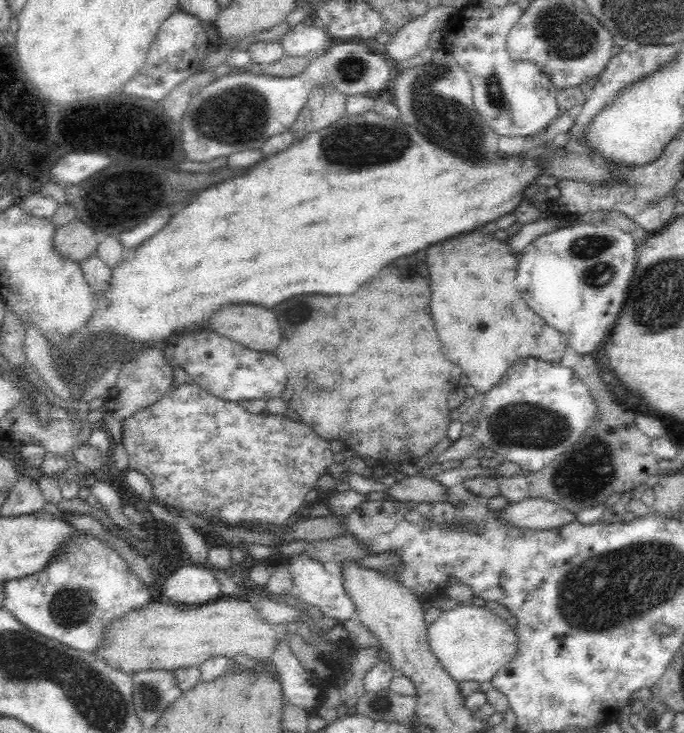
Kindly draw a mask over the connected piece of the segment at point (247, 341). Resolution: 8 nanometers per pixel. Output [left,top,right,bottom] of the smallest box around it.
[209,305,283,354]

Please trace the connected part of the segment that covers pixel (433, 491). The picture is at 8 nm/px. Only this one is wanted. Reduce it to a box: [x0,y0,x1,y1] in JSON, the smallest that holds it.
[386,475,449,503]

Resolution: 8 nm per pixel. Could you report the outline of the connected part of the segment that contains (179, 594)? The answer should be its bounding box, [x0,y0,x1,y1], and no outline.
[160,563,222,605]

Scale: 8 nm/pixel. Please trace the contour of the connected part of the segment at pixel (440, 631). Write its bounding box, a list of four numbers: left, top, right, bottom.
[427,604,519,684]

